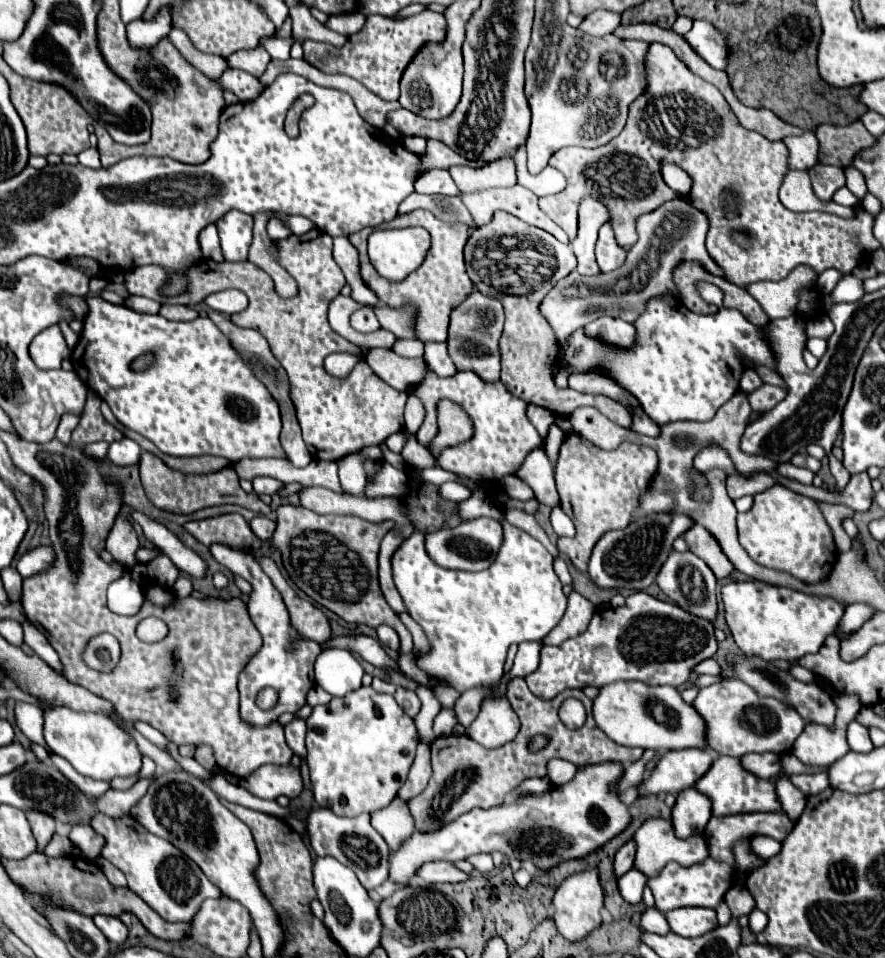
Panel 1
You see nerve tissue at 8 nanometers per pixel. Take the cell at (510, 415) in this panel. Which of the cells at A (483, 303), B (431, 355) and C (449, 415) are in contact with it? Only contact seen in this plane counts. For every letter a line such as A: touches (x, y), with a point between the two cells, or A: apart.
A: touches (477, 375)
B: touches (441, 376)
C: touches (438, 424)

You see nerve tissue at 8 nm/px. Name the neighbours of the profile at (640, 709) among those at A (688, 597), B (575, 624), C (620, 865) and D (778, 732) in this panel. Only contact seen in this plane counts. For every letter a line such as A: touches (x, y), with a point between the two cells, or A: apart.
A: apart
B: apart
C: apart
D: touches (703, 725)

